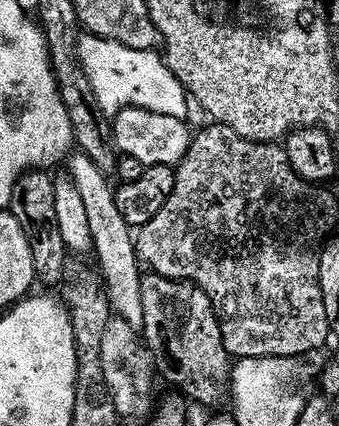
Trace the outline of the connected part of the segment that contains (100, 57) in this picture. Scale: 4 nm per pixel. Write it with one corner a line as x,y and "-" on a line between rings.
84,34
79,37
79,61
85,70
86,77
90,80
90,86
93,88
93,98
95,107
101,113
115,114
121,108
145,108
154,114
170,114
170,118
184,120
187,117
188,104
190,97
184,91
182,82
175,76
167,64
164,63
163,55
147,52
141,46
133,46
123,43
119,40
111,39
105,35
94,36

